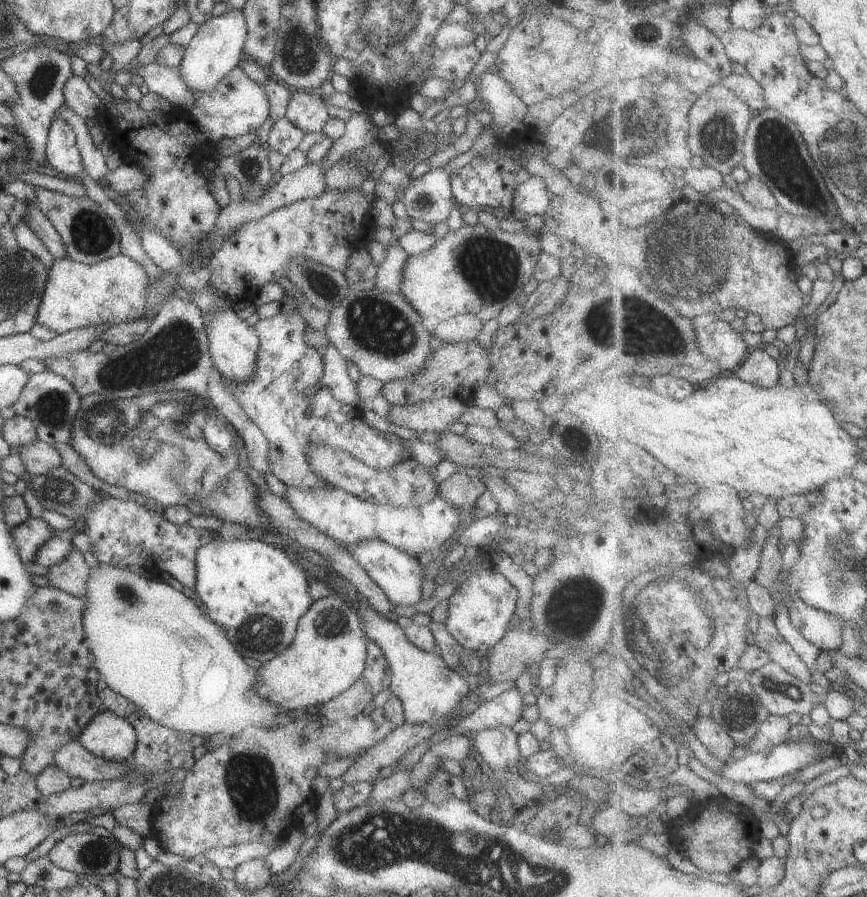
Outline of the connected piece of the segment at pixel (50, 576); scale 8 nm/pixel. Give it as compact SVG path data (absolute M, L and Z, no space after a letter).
M74 548L65 559L51 566L44 577L53 587L84 598L90 573L91 567L84 560L83 552Z

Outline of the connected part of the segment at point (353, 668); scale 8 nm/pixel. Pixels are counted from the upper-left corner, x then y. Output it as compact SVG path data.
M345 598L315 600L300 617L292 644L257 669L253 690L284 711L327 703L362 676L368 658L367 641L355 608Z

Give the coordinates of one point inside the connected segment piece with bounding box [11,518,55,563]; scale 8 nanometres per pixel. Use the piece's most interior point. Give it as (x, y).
(31, 534)

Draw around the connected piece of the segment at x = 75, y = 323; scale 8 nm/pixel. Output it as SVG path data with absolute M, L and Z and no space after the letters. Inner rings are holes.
M123 253L93 265L85 265L70 257L55 259L48 270L35 322L60 334L101 324L117 325L140 317L154 318L158 310L149 309L146 304L150 280L140 259Z

